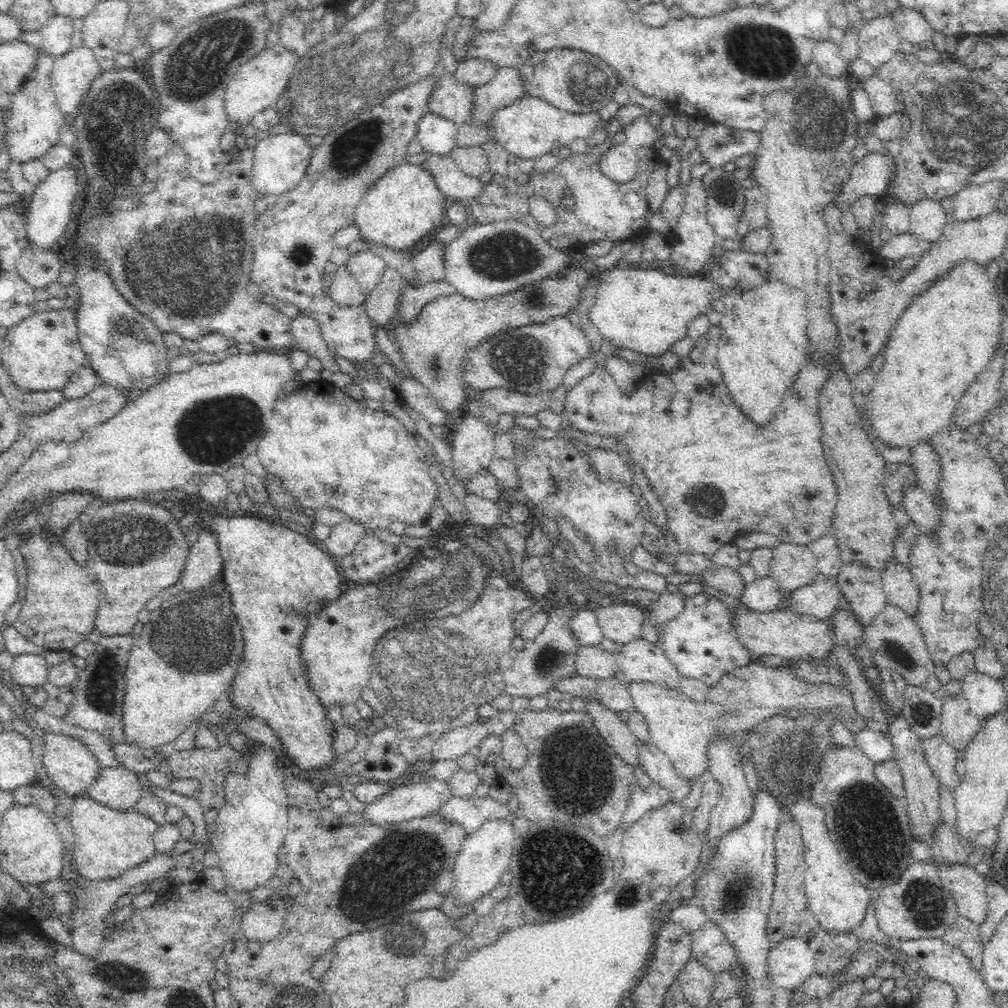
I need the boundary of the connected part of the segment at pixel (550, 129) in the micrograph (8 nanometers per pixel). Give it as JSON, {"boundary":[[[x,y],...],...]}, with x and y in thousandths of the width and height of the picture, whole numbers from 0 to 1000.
{"boundary":[[[522,93],[510,102],[496,107],[486,119],[487,139],[497,143],[509,157],[533,158],[554,148],[563,146],[572,138],[580,139],[597,126],[593,111],[567,112],[555,109],[537,97]]]}

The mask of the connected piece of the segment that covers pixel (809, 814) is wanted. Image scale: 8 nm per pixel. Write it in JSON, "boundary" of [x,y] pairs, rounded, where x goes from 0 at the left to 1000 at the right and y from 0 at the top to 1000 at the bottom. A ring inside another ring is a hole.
{"boundary":[[[793,788],[792,792],[780,802],[780,808],[788,811],[788,816],[792,816],[798,838],[799,863],[799,888],[801,889],[802,901],[808,906],[814,922],[825,927],[848,924],[852,922],[859,901],[863,897],[865,884],[853,877],[845,868],[845,864],[838,851],[829,841],[827,834],[823,831],[822,823],[818,816],[818,806],[809,796],[806,796],[801,788]]]}

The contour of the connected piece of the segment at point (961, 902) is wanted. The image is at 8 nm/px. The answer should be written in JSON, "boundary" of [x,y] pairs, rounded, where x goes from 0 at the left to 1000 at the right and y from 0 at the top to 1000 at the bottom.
{"boundary":[[[927,856],[935,878],[940,882],[949,897],[952,910],[958,910],[965,918],[976,915],[980,905],[978,887],[979,870],[956,857]]]}

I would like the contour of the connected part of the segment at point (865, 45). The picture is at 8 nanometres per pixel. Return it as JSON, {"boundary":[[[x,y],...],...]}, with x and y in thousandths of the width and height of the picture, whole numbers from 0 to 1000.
{"boundary":[[[880,14],[853,26],[850,58],[857,60],[869,69],[881,59],[885,59],[889,52],[898,48],[887,24],[888,20]]]}

